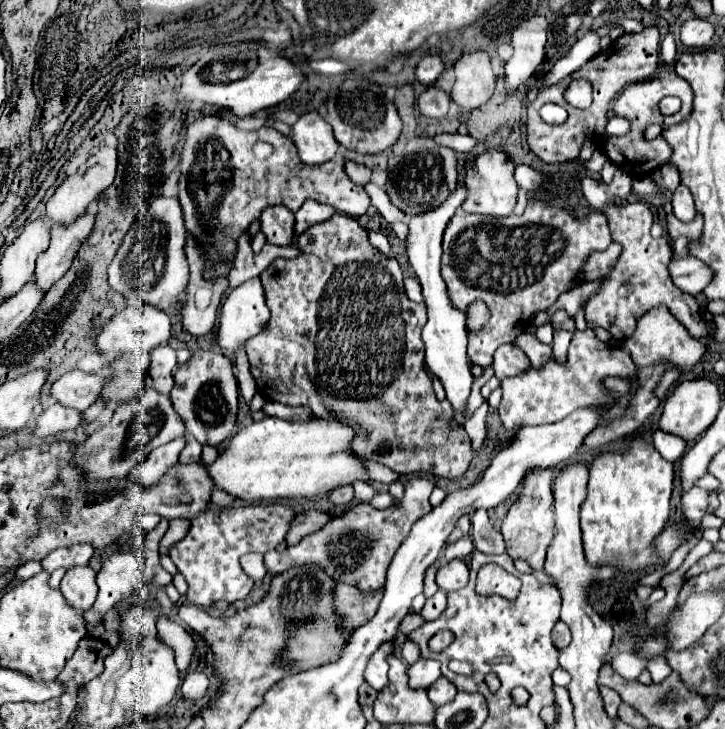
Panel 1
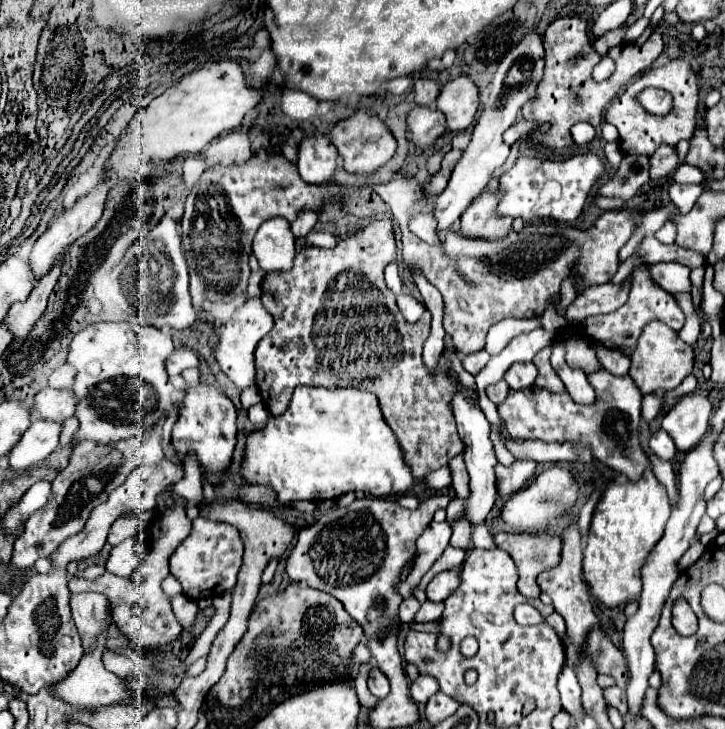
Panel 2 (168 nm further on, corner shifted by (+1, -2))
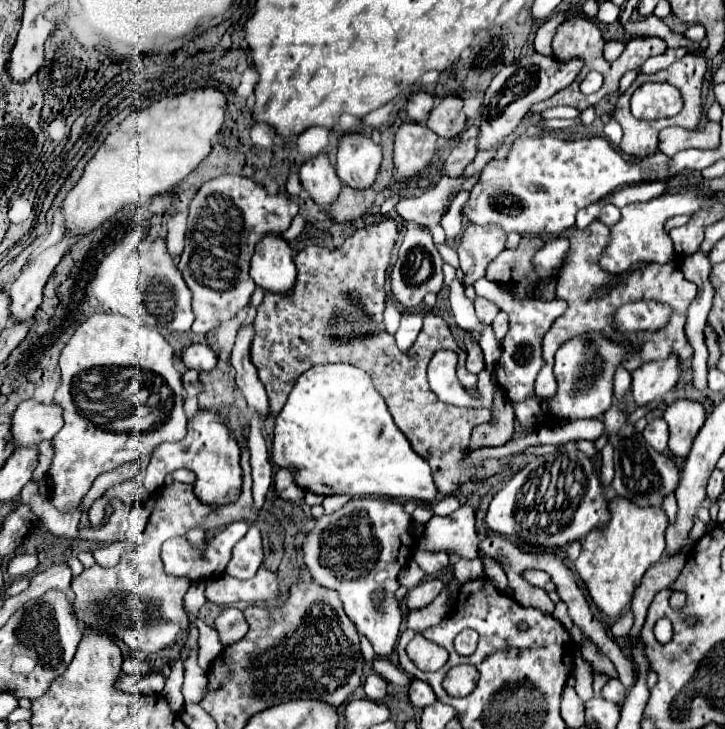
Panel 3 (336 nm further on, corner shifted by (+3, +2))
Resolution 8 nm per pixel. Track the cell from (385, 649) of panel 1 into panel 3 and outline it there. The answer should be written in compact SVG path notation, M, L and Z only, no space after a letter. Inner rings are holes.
M369 674L369 676L365 678L363 690L365 690L365 694L367 694L369 700L379 702L379 700L383 700L385 694L387 694L387 680L385 680L383 676L379 676L379 674Z

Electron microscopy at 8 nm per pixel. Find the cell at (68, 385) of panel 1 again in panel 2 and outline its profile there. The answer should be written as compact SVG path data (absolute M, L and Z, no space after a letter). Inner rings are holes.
M53 388L41 390L33 398L31 418L43 418L43 420L63 424L63 420L67 420L75 412L75 398L71 394L73 392L63 392Z

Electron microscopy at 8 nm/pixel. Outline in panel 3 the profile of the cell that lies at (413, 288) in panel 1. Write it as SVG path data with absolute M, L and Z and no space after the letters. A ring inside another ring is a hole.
M403 312L401 314L401 324L395 332L395 340L397 340L397 346L401 350L407 350L415 342L415 338L421 330L421 324L423 324L421 320L423 318L421 318L419 312Z

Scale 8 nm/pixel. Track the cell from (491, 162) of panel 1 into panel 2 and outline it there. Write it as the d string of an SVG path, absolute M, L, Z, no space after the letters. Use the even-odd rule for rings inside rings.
M485 192L475 198L469 208L461 214L459 232L475 240L499 240L511 230L511 218L495 218L495 206L499 202L499 192Z

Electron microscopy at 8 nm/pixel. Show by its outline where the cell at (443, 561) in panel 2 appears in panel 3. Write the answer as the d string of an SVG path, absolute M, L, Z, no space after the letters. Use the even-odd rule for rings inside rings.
M415 552L413 560L421 566L425 574L435 574L449 566L449 554L447 552Z

